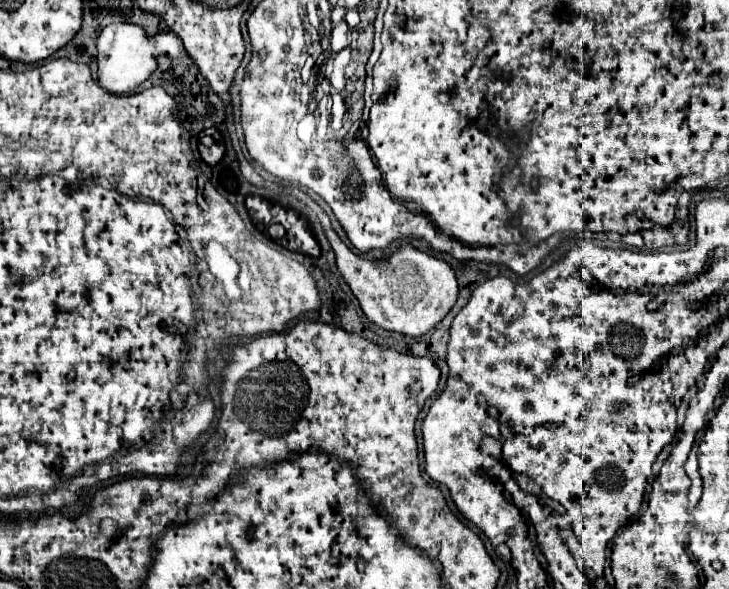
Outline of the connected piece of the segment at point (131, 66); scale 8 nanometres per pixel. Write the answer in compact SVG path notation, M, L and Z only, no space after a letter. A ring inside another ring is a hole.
M113 22L105 26L97 40L97 60L99 60L99 84L113 94L129 94L139 84L143 84L157 68L157 58L149 44L145 28L129 22ZM143 48L143 52L141 52Z

